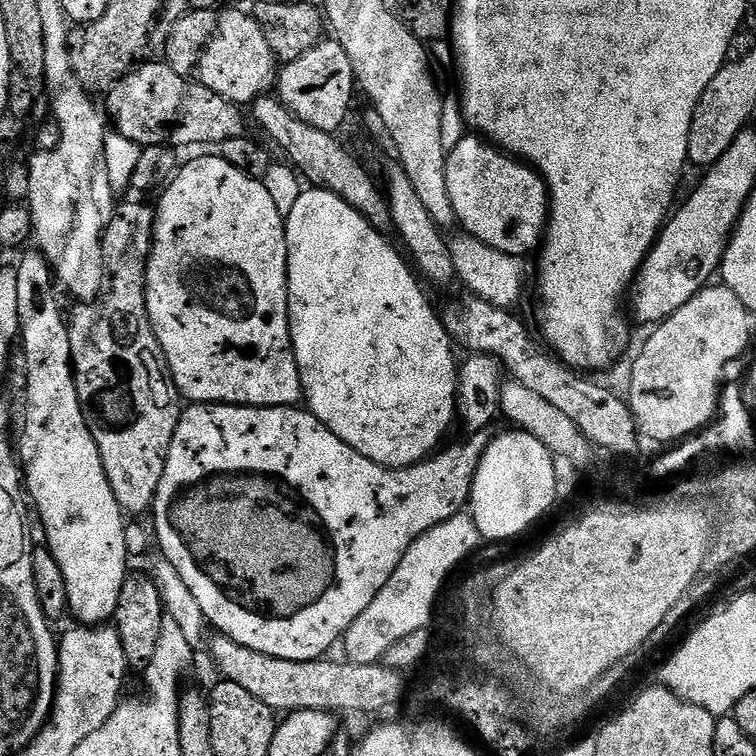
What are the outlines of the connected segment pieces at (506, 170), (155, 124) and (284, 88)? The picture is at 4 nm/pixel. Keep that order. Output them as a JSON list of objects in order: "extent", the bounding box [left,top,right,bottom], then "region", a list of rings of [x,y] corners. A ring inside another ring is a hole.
[{"extent":[446,134,550,257],"region":[[[466,134],[462,142],[458,142],[458,146],[454,146],[454,150],[447,154],[446,191],[450,193],[450,206],[454,206],[459,227],[464,227],[461,229],[467,235],[478,238],[478,242],[494,250],[502,250],[502,254],[527,257],[528,252],[535,253],[541,247],[550,211],[548,186],[544,183],[544,177],[532,165],[509,156],[507,152],[476,134]]]},{"extent":[106,62,245,150],"region":[[[166,62],[152,63],[140,64],[128,75],[122,76],[106,93],[107,119],[115,132],[122,134],[122,138],[130,138],[130,142],[144,148],[163,144],[179,150],[182,146],[190,146],[190,142],[226,142],[226,138],[245,135],[244,116],[240,113],[243,112],[241,105],[232,104],[226,98],[222,98],[222,94],[214,94],[214,90],[202,86],[199,80],[178,74]]]},{"extent":[278,38,358,134],"region":[[[325,38],[315,44],[302,58],[289,60],[278,72],[278,98],[302,122],[306,122],[314,130],[322,130],[333,134],[339,133],[348,111],[352,108],[352,91],[358,85],[354,66],[350,66],[350,54],[342,50],[340,43],[334,38]]]}]

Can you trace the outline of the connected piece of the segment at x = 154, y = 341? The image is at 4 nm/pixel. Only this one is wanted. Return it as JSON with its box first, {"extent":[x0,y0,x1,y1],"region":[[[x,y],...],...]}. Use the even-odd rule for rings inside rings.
{"extent":[68,203,182,518],"region":[[[121,203],[116,211],[112,213],[112,221],[106,226],[104,237],[102,238],[102,254],[104,255],[104,266],[106,269],[106,287],[99,300],[95,302],[80,302],[75,305],[76,309],[70,312],[68,320],[68,337],[70,338],[70,346],[72,347],[72,371],[76,378],[76,389],[80,395],[80,402],[84,410],[86,418],[86,426],[90,430],[90,434],[94,438],[94,442],[98,446],[98,454],[102,458],[102,466],[106,470],[106,478],[110,482],[110,486],[116,495],[116,501],[120,503],[120,507],[125,513],[140,518],[140,515],[147,513],[152,507],[156,491],[158,490],[158,482],[162,482],[162,470],[166,470],[166,462],[168,461],[168,451],[170,450],[170,442],[174,438],[174,430],[180,421],[180,413],[182,411],[182,397],[176,388],[176,382],[172,379],[168,364],[164,360],[164,352],[160,348],[158,338],[154,334],[154,330],[150,326],[150,318],[146,310],[146,294],[144,287],[146,286],[146,266],[148,259],[152,253],[152,231],[154,230],[154,222],[156,221],[156,213],[153,205],[148,204],[124,204]]]}

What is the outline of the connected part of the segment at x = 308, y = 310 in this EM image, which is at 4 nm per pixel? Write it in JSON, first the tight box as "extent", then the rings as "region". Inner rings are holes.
{"extent":[284,187,458,468],"region":[[[309,187],[301,191],[294,210],[290,210],[286,217],[284,233],[288,243],[288,325],[292,335],[292,353],[296,355],[300,367],[300,381],[304,387],[303,399],[306,401],[307,411],[317,416],[335,436],[342,438],[342,442],[358,450],[358,454],[370,458],[384,468],[411,468],[413,464],[429,459],[437,451],[436,443],[443,438],[444,431],[451,426],[452,420],[454,424],[458,359],[456,360],[455,354],[452,353],[454,341],[444,329],[443,319],[432,309],[431,302],[424,297],[424,292],[420,289],[421,281],[417,273],[403,255],[400,257],[396,253],[397,245],[392,245],[385,233],[366,222],[366,218],[362,218],[362,214],[358,214],[354,206],[338,198],[338,194],[328,192],[324,188]]]}

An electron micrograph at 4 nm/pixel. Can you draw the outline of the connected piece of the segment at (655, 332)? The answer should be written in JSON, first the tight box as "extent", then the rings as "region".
{"extent":[626,286,752,446],"region":[[[709,286],[690,298],[690,302],[686,302],[686,306],[682,306],[682,310],[675,312],[669,320],[663,320],[649,331],[652,333],[648,341],[641,346],[632,364],[632,377],[628,380],[626,391],[628,406],[632,409],[641,437],[649,436],[668,446],[707,428],[717,419],[722,397],[720,379],[724,376],[724,367],[734,363],[748,348],[748,339],[752,336],[752,324],[748,319],[748,307],[740,301],[738,294],[734,294],[734,290]]]}

